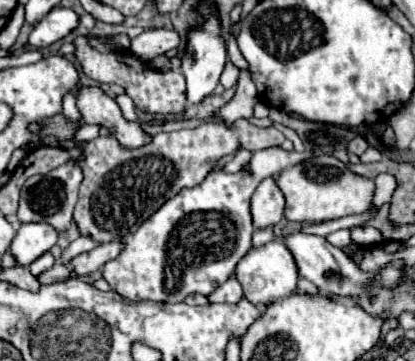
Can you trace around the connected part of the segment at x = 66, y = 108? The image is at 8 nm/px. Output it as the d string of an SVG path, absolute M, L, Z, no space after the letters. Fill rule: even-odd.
M67 93L63 97L63 115L69 123L79 123L81 117L79 117L79 109L77 109L77 101L75 101L75 95L73 93Z

